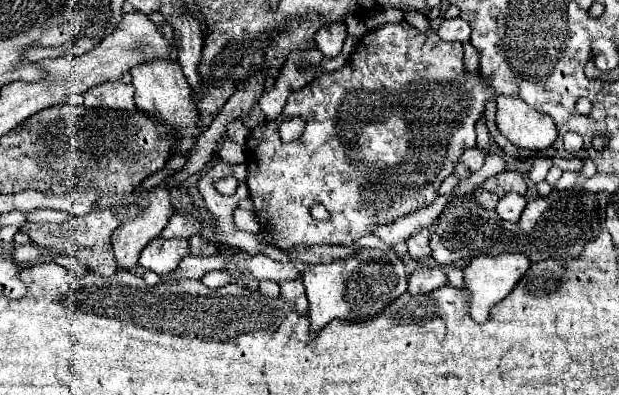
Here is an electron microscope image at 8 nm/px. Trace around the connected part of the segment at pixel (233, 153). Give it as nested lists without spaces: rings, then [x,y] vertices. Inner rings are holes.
[[[228,138],[224,140],[223,147],[219,151],[219,159],[232,164],[245,163],[247,161],[244,147]]]

